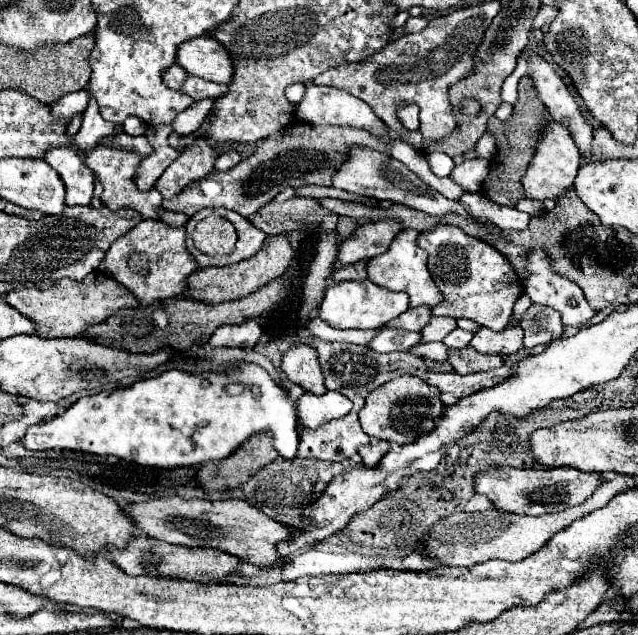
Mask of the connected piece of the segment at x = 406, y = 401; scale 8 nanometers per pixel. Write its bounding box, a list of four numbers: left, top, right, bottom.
[358,375,444,445]

